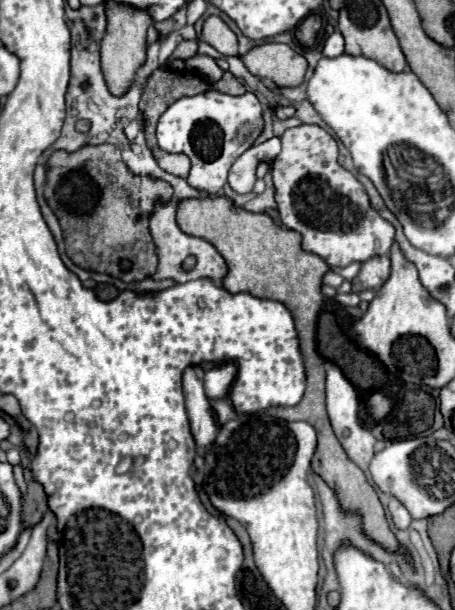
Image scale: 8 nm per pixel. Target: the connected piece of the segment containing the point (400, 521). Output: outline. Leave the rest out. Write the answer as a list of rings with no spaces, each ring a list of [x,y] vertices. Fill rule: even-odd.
[[[390,498],[390,504],[388,504],[388,510],[390,510],[390,514],[392,514],[392,520],[394,520],[394,524],[396,524],[396,528],[398,530],[406,530],[408,526],[410,526],[410,522],[412,522],[412,518],[410,518],[410,514],[408,514],[408,510],[396,500],[396,498]]]

